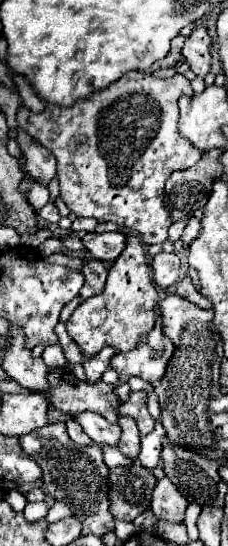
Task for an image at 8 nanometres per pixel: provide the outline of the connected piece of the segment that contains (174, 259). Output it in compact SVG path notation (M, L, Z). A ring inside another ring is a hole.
M157 253L153 257L153 281L159 287L171 287L179 279L179 257L175 253Z

